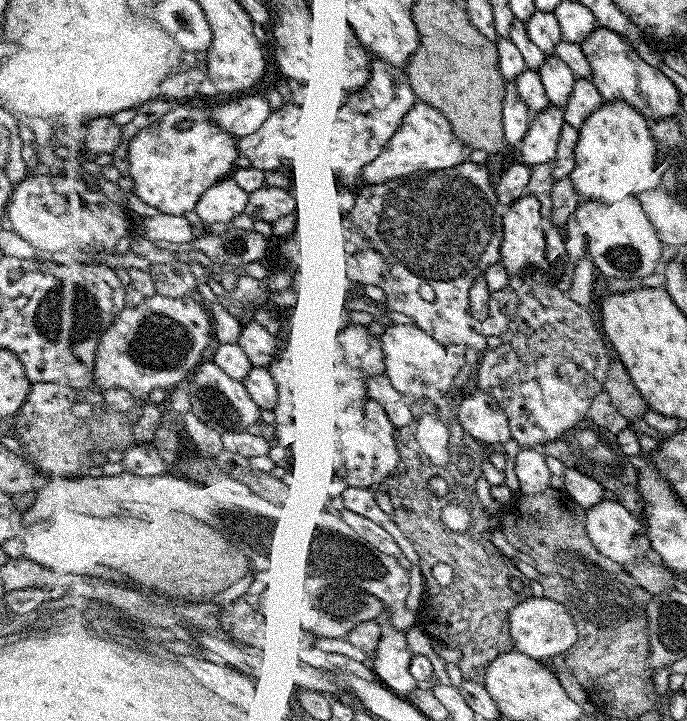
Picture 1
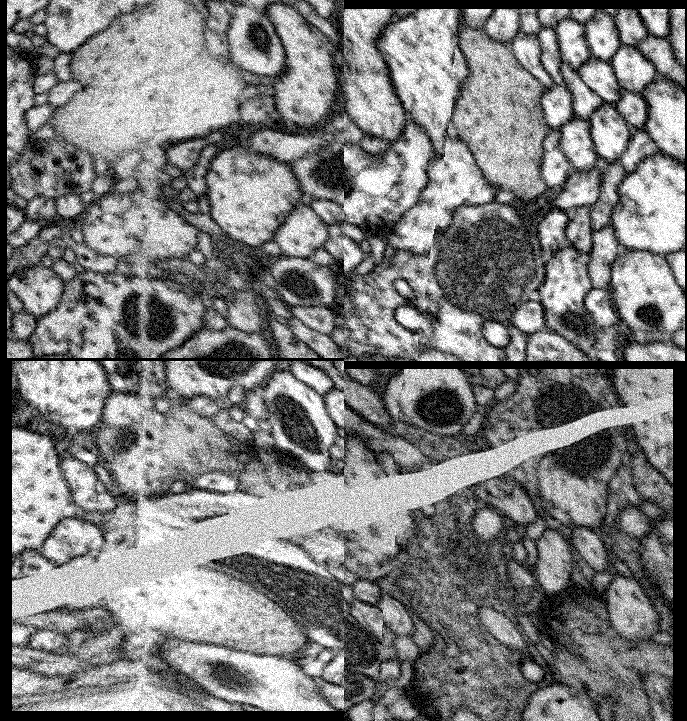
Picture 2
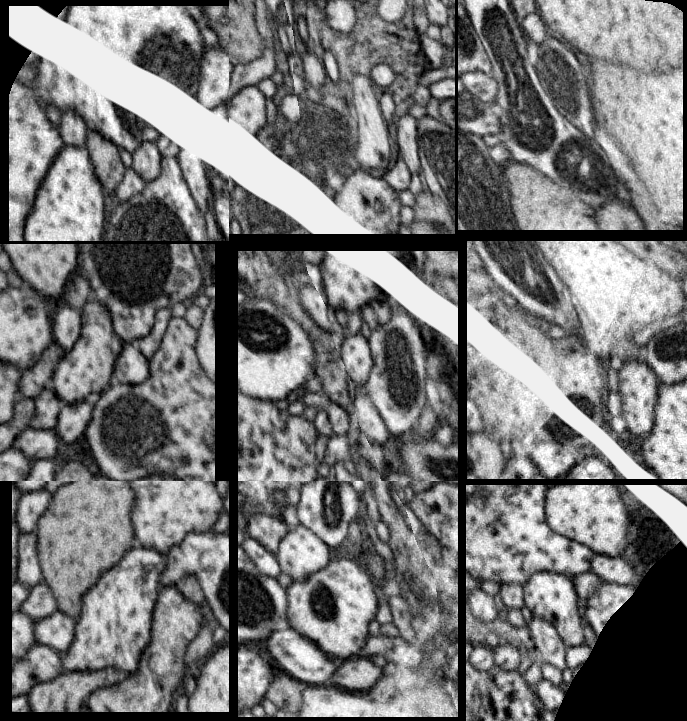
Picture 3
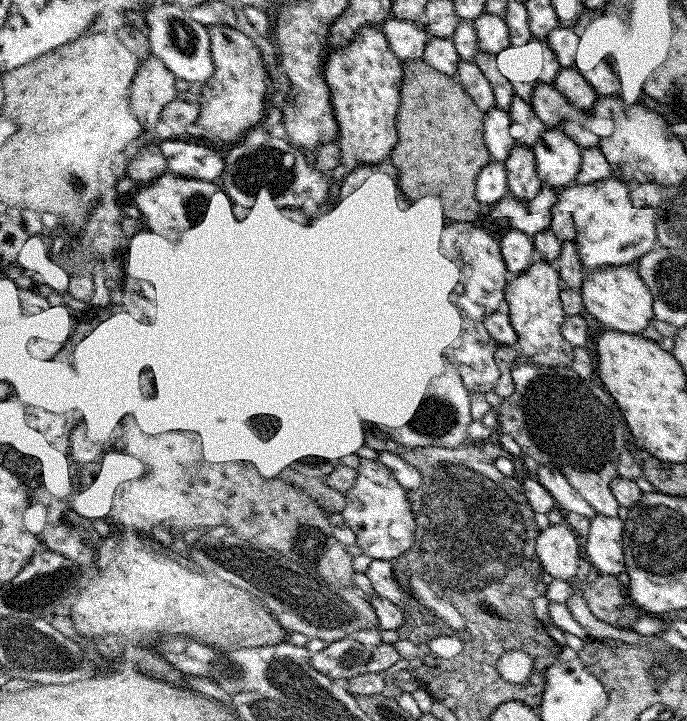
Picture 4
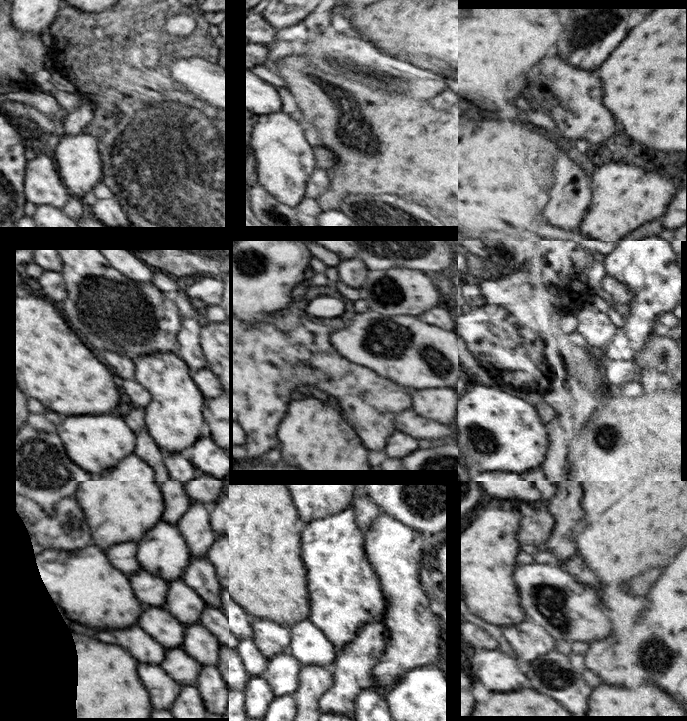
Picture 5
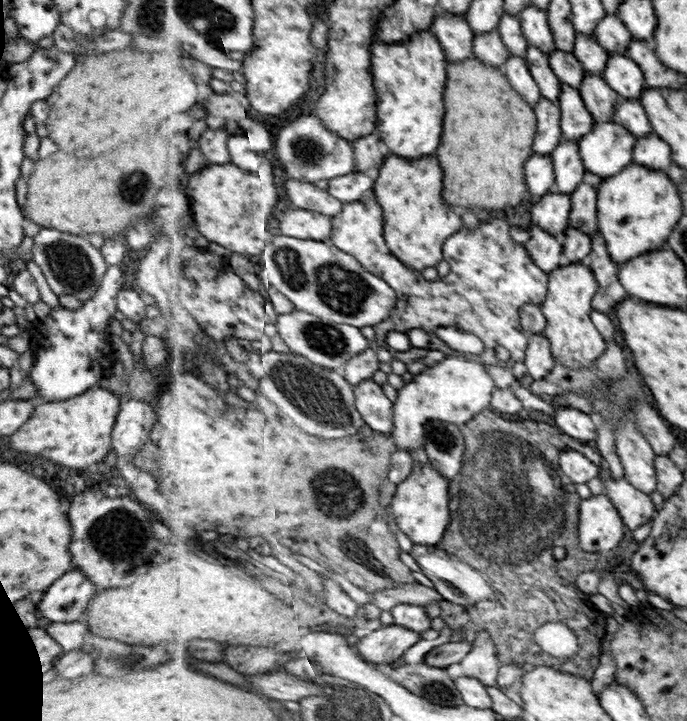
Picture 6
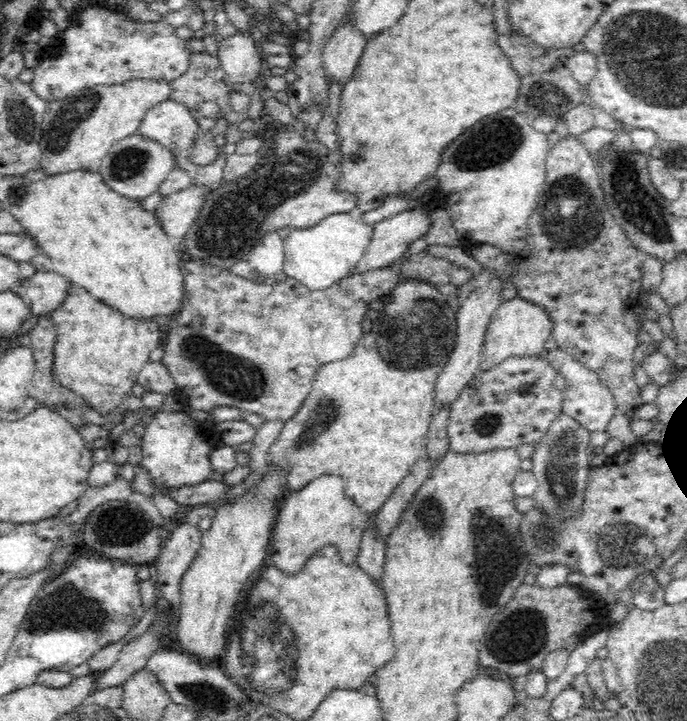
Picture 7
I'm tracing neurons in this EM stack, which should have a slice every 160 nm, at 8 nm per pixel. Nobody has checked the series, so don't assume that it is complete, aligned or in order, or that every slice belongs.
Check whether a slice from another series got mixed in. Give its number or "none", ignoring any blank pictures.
7

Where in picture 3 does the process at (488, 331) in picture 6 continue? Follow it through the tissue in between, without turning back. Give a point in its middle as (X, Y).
(159, 424)

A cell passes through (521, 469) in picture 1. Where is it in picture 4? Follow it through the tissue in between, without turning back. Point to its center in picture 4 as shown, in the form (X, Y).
(561, 550)

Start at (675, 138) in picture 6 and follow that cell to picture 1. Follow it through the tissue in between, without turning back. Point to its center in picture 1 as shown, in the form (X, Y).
(618, 70)

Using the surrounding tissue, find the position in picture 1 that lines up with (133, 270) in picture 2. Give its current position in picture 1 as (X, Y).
(59, 257)

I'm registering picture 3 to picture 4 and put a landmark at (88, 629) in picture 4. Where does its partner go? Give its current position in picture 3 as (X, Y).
(684, 287)

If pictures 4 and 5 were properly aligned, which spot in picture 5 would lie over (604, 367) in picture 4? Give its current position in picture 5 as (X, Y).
(93, 377)

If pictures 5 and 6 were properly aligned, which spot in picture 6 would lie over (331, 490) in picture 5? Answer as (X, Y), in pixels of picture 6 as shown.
(409, 170)

